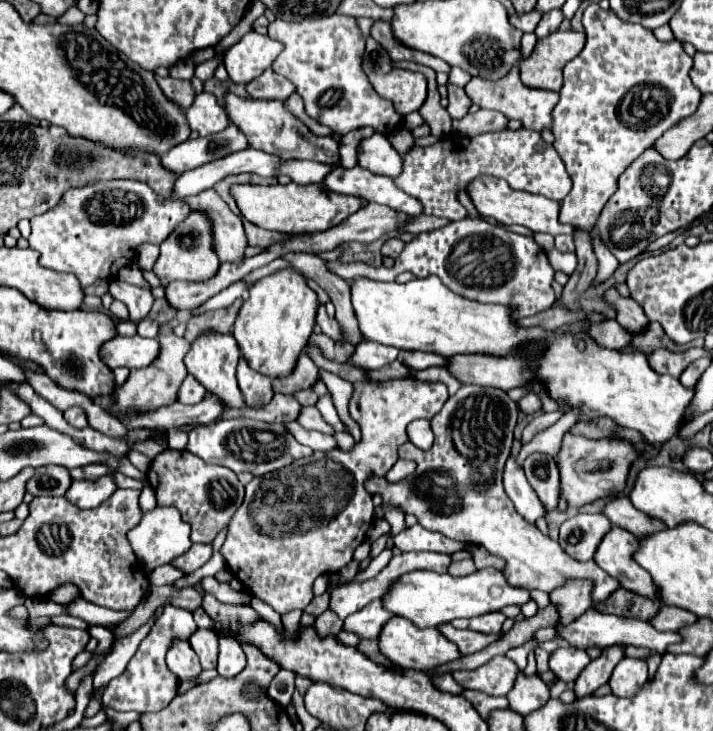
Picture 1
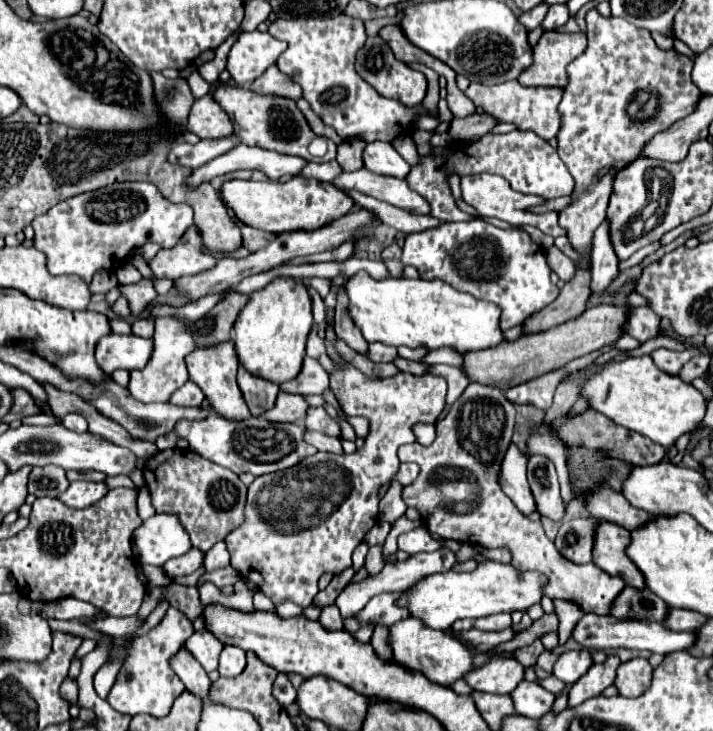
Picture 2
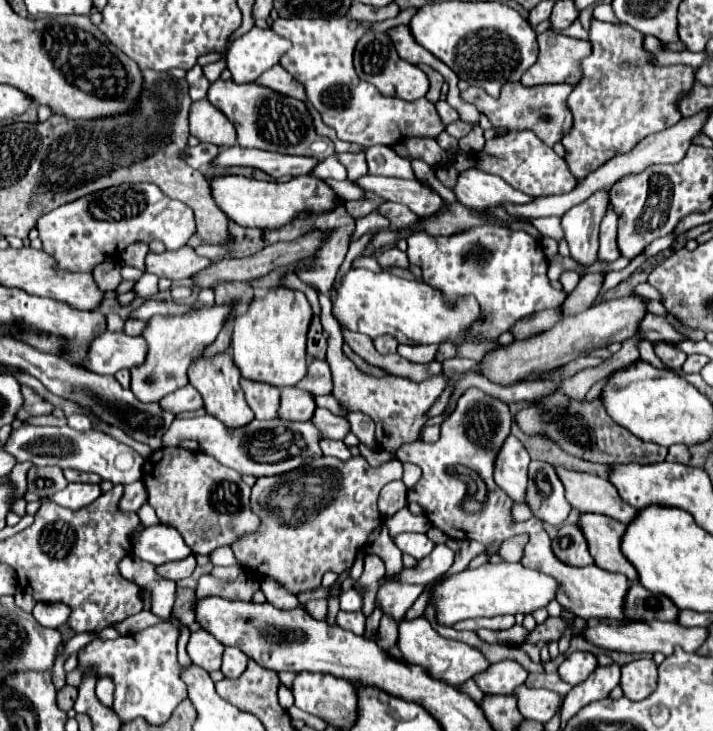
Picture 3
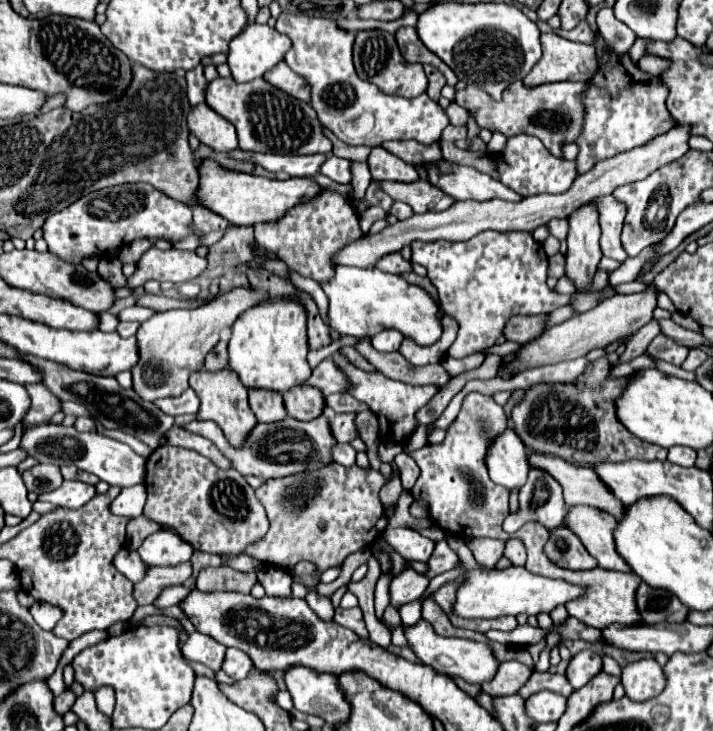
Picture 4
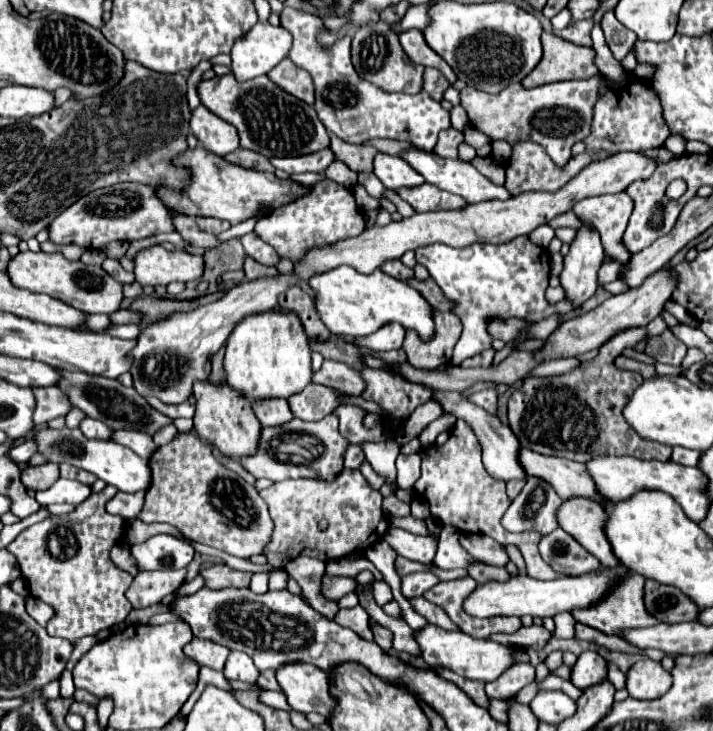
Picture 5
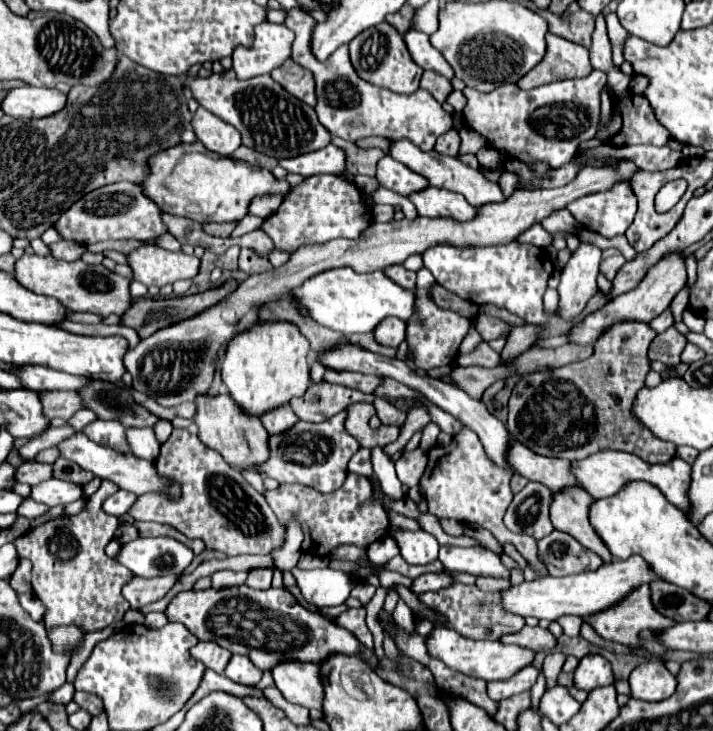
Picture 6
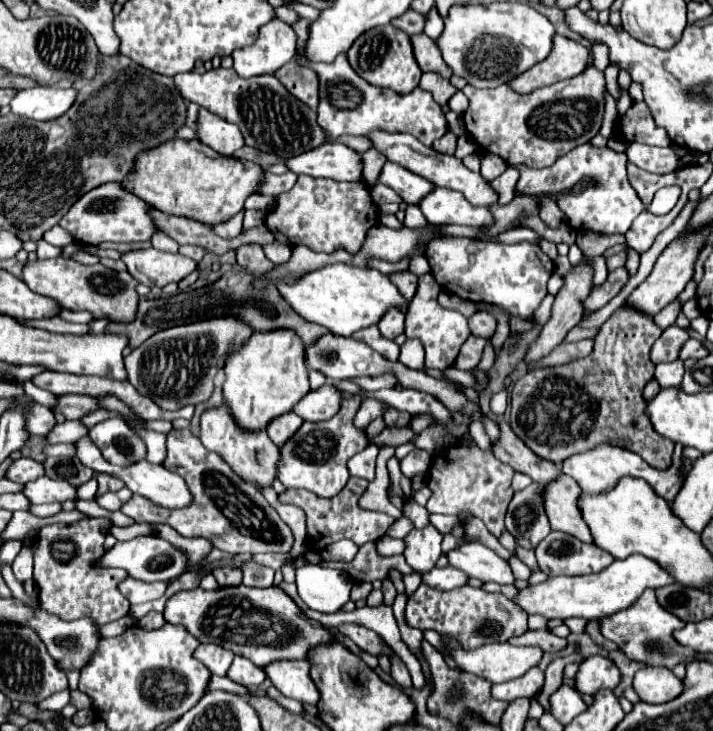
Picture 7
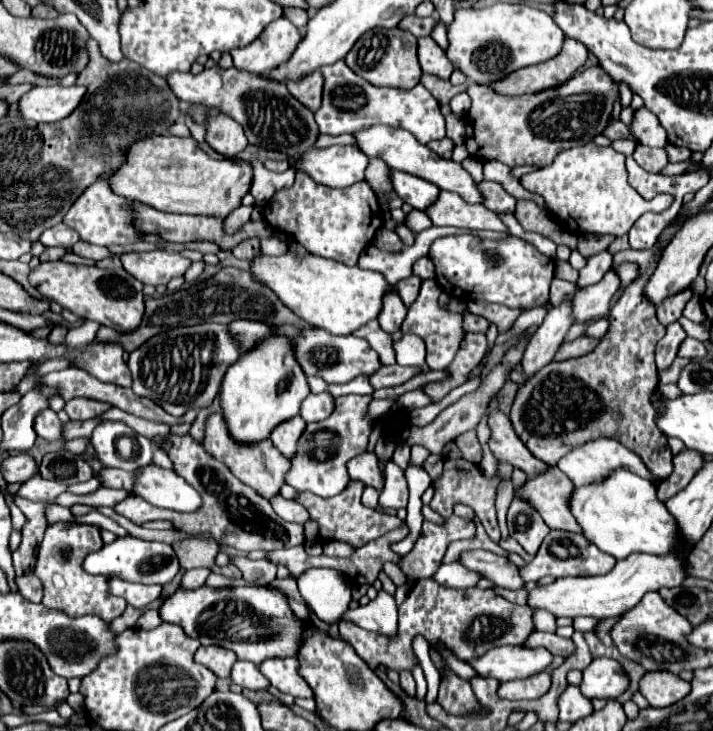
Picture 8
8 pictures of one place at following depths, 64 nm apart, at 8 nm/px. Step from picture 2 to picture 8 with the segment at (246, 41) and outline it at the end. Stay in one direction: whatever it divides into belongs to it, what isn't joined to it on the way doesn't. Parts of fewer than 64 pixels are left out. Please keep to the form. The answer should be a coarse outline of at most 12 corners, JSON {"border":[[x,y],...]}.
{"border":[[288,18],[268,24],[252,44],[230,50],[252,74],[280,66],[298,46]]}

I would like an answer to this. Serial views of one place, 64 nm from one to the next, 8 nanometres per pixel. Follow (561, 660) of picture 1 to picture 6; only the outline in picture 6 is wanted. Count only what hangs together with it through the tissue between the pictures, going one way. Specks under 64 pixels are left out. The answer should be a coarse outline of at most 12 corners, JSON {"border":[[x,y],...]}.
{"border":[[600,654],[584,656],[574,686],[592,692],[614,684],[614,670]]}

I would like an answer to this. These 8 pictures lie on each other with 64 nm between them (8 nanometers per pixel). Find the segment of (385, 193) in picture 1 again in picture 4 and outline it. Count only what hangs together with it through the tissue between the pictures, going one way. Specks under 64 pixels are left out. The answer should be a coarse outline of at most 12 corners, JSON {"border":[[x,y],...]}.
{"border":[[426,180],[380,182],[416,214],[440,212],[456,202]]}

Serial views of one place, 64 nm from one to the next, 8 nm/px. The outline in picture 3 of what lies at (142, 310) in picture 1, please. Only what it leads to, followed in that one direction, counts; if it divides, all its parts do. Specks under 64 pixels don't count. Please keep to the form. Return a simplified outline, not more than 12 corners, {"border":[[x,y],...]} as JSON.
{"border":[[144,274],[134,286],[136,296],[158,294],[158,278]]}

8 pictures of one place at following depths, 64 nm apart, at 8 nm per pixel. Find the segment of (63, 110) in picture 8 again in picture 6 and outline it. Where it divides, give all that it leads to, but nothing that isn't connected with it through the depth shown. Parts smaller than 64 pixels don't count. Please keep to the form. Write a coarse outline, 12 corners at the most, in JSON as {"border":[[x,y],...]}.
{"border":[[58,88],[8,90],[2,110],[14,118],[48,118],[66,106]]}

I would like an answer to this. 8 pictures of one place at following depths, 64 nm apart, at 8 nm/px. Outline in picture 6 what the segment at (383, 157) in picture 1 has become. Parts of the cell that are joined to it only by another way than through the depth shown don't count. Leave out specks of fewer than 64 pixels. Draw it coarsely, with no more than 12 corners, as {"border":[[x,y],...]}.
{"border":[[390,156],[378,162],[376,180],[402,196],[420,192],[422,176]]}

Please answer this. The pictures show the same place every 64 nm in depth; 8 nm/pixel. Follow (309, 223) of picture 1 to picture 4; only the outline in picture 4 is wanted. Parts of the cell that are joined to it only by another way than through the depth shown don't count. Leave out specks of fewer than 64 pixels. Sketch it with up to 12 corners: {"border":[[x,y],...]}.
{"border":[[198,166],[196,202],[236,226],[282,218],[310,178]]}

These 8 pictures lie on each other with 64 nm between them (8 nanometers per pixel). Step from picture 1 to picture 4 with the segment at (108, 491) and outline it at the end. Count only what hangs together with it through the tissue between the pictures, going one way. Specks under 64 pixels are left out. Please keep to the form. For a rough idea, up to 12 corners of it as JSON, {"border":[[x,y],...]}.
{"border":[[64,480],[60,488],[38,500],[62,508],[80,508],[96,488],[80,480]]}

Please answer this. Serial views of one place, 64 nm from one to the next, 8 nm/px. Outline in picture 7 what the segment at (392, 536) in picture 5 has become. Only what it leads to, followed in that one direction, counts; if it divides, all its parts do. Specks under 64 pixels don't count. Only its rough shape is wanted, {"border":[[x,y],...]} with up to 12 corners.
{"border":[[436,526],[414,528],[406,542],[406,564],[430,572],[442,556]]}

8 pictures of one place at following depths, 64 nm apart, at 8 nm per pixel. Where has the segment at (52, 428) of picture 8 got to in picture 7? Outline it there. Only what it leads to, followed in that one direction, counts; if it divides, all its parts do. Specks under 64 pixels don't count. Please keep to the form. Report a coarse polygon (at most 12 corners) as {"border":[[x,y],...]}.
{"border":[[32,406],[28,432],[46,438],[56,418],[50,408]]}

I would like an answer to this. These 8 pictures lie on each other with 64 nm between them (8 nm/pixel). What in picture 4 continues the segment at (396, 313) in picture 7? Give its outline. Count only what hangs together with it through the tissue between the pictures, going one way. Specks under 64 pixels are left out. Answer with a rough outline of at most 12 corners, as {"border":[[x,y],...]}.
{"border":[[388,328],[376,334],[372,342],[378,352],[394,352],[404,336]]}

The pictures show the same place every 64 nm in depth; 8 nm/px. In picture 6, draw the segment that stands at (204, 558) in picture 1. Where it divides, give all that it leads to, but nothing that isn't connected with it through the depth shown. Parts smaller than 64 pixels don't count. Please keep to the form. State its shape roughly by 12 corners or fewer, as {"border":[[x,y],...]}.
{"border":[[132,578],[122,596],[134,610],[160,600],[178,580]]}

